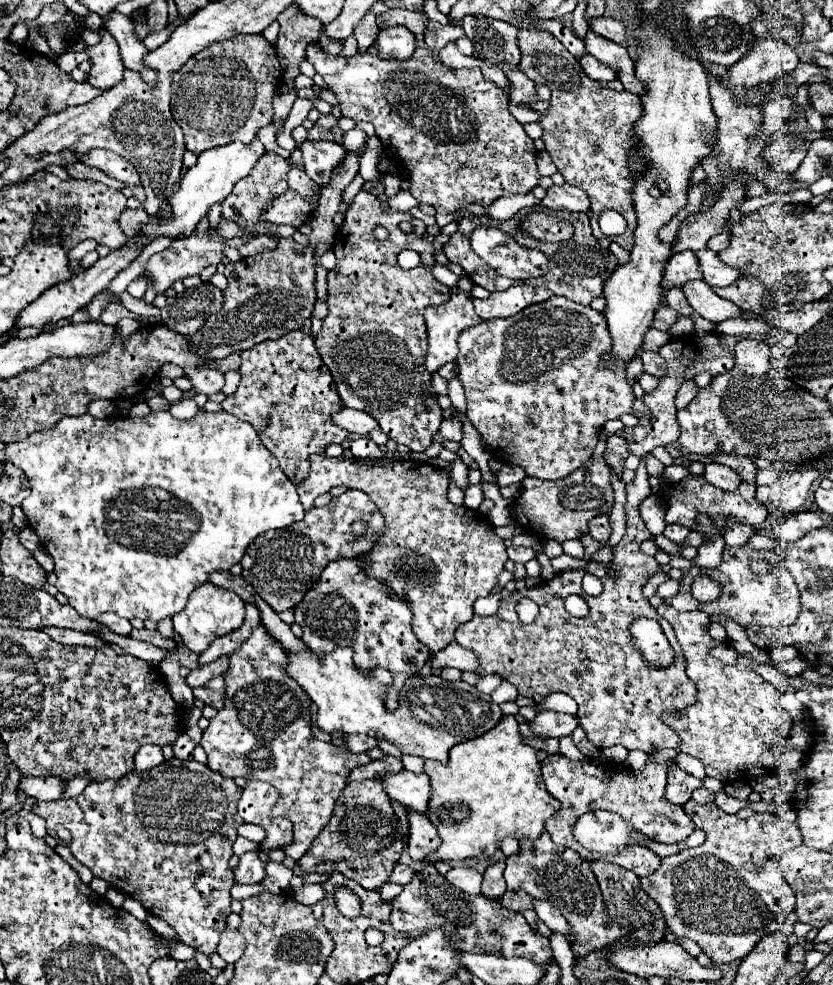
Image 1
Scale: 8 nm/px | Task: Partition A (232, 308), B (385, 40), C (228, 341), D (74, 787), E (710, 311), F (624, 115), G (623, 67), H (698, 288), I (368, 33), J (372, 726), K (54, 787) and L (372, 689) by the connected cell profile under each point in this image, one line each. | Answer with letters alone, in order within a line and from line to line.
A C
B
D
E H
F
G
I
J L
K

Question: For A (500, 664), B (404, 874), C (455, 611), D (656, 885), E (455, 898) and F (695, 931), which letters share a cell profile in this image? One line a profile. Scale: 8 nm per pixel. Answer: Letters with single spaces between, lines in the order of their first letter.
A
B
C
D F
E

